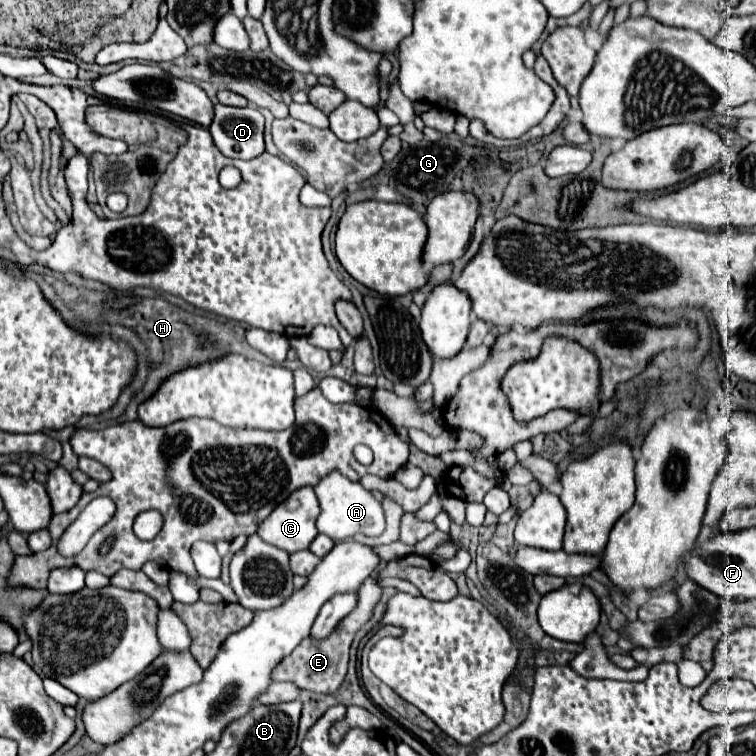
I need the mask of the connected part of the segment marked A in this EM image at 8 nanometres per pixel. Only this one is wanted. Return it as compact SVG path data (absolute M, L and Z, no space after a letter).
M337 469L321 479L315 487L315 495L321 505L321 513L317 517L317 531L329 535L333 541L345 541L357 533L363 535L381 535L385 529L385 513L381 503L359 483L345 479Z

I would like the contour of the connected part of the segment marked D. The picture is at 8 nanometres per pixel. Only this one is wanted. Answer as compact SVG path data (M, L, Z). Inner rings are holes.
M217 103L209 131L225 157L253 159L265 151L263 115L257 109L239 109Z

